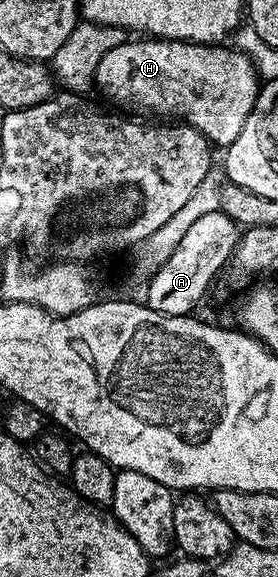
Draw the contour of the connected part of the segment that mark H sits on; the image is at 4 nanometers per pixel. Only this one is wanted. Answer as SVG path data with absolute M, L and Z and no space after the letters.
M155 37L142 41L146 42L125 40L112 48L100 60L97 85L106 86L107 96L115 98L122 106L139 106L150 114L159 114L162 120L181 120L197 128L215 147L231 146L236 136L240 136L240 128L244 128L244 120L248 120L258 99L260 79L252 59L226 44L172 42Z

